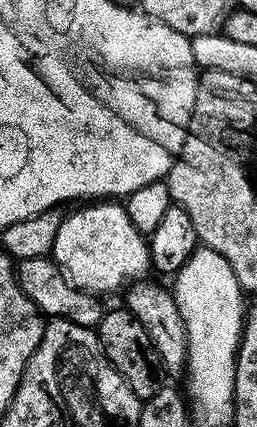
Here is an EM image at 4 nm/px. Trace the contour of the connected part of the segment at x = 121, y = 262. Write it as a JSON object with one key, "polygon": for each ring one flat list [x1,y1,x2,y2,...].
{"polygon":[[94,201,79,207,79,211,63,218,50,250,54,263,69,283,82,291,121,292,151,270,147,236,138,232,121,202]]}

